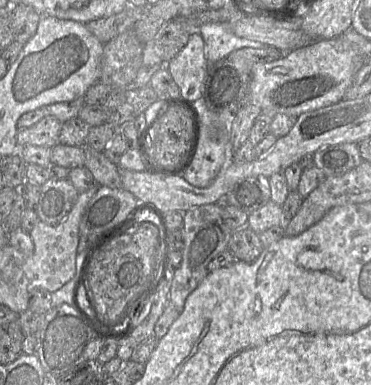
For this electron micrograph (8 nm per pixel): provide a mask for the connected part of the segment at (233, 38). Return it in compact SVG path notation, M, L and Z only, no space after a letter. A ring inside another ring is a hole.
M231 22L204 23L198 28L204 41L204 54L208 63L214 63L241 48L262 48L265 45L254 40L237 37Z

